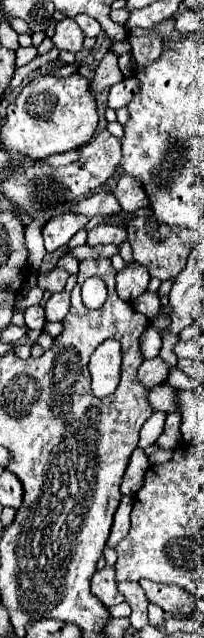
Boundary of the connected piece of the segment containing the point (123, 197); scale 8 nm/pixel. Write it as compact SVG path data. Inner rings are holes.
M124 174L122 180L118 182L114 196L118 198L124 212L138 212L140 208L148 206L148 196L146 196L140 180L136 180L134 176L128 176L128 174Z

